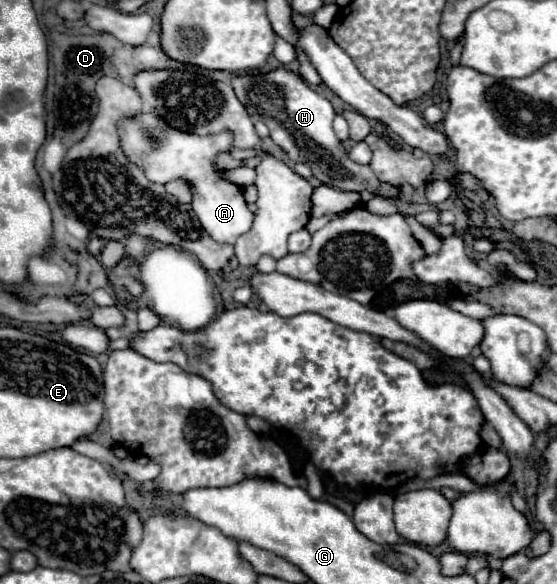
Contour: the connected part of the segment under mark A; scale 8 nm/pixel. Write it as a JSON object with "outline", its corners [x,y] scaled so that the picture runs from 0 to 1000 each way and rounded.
{"outline":[[[255,192],[233,202],[212,205],[215,253],[223,267],[255,288],[262,305],[280,315],[302,315],[330,305],[345,325],[345,360],[355,370],[363,390],[395,418],[424,418],[427,404],[452,390],[456,366],[445,360],[438,329],[427,315],[399,305],[391,288],[391,267],[420,257],[420,229],[399,223],[377,233],[355,233],[338,223],[305,216],[280,192]]]}

